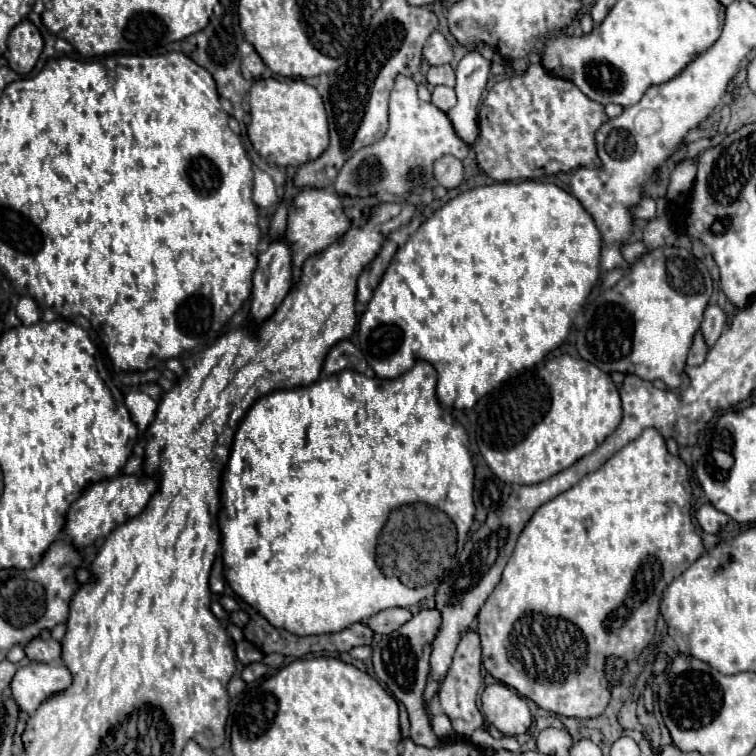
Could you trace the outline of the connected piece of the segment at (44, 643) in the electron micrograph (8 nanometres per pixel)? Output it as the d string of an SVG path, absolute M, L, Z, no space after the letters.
M33 638L31 642L27 642L25 646L25 656L29 660L37 660L37 662L57 662L61 656L61 644L57 640L43 640L43 638Z

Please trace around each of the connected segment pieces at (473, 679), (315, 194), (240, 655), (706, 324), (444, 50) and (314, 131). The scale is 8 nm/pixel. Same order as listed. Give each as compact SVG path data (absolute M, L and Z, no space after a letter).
M469 630L461 636L459 646L457 646L457 654L453 656L451 668L449 668L447 676L443 678L441 688L437 692L441 708L449 716L453 730L459 736L471 736L473 730L483 726L483 716L477 710L477 702L475 702L479 686L481 686L481 642L479 642L479 634L475 630Z
M309 188L309 190L299 192L293 198L293 208L287 214L287 232L283 236L285 244L291 250L291 258L293 258L293 284L299 282L303 262L309 256L313 256L315 252L321 252L327 246L331 246L335 240L339 240L339 236L343 236L343 232L347 232L347 228L351 228L351 220L343 212L341 198L335 192Z
M243 640L243 642L239 642L239 644L235 646L235 654L237 654L237 660L239 660L243 666L249 666L249 664L259 662L259 660L263 658L263 654L261 654L253 644L249 644L247 640Z
M709 306L703 312L703 322L701 322L701 332L703 332L703 338L707 340L709 348L721 336L723 326L725 326L725 314L723 314L723 310L719 306Z
M437 30L427 38L427 44L423 48L423 58L427 60L429 66L443 66L449 64L453 58L453 50L447 44L445 36L439 34Z
M257 80L249 90L251 122L247 126L253 148L273 166L303 166L319 158L329 144L327 114L319 92L303 80Z

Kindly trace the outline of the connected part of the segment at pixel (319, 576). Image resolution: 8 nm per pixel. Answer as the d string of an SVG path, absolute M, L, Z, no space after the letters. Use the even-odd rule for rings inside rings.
M419 360L409 372L395 380L381 380L381 378L367 378L359 372L339 372L329 378L317 380L311 386L301 386L297 390L277 390L263 398L259 398L247 416L243 418L235 442L231 448L231 456L225 468L223 476L223 488L221 488L221 512L219 512L219 528L223 536L223 576L229 582L231 590L245 600L249 606L253 606L259 614L263 614L275 628L287 630L297 636L311 636L311 634L331 634L341 632L343 628L355 624L355 622L367 622L371 616L375 616L381 610L387 608L409 608L413 604L419 604L419 600L427 598L427 582L437 582L445 576L445 572L451 568L451 560L457 552L457 540L463 544L467 540L467 534L473 524L475 516L475 504L473 504L473 462L472 456L467 450L467 432L461 426L459 420L455 420L449 412L445 412L437 398L435 398L435 384L437 384L437 372L429 362ZM427 512L443 512L439 518L433 518L433 514ZM443 534L443 546L437 546L439 556L415 556L419 550L413 546L413 536L427 536ZM397 542L407 542L403 548L405 552L399 552ZM433 564L433 572L423 572L423 568Z

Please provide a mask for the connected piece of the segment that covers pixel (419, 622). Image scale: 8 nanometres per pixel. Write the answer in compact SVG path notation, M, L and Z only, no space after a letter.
M423 608L419 610L407 624L403 624L401 628L397 628L395 632L383 636L379 640L379 644L373 650L373 670L377 674L377 678L391 690L391 694L401 700L409 712L409 720L411 720L411 740L415 744L421 746L437 746L441 744L437 740L437 736L431 730L429 724L429 712L425 708L423 702L423 688L427 686L427 676L431 672L431 640L435 640L435 636L439 634L439 624L441 624L441 616L439 612L435 612L435 608Z

